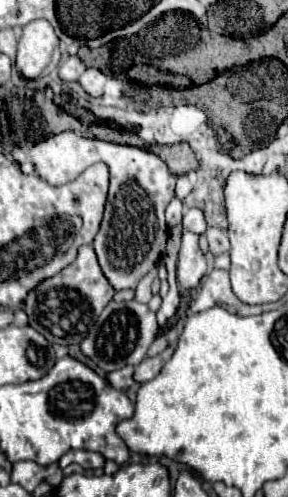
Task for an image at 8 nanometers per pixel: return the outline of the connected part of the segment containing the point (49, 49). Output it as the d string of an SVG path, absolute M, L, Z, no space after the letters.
M34 20L22 28L16 54L16 70L22 78L34 80L46 76L52 68L58 36L48 20Z

